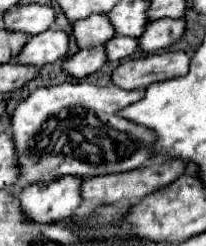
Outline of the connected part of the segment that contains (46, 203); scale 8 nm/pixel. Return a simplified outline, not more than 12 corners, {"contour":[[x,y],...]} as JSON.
{"contour":[[79,178],[33,184],[19,196],[23,216],[63,222],[81,204]]}

